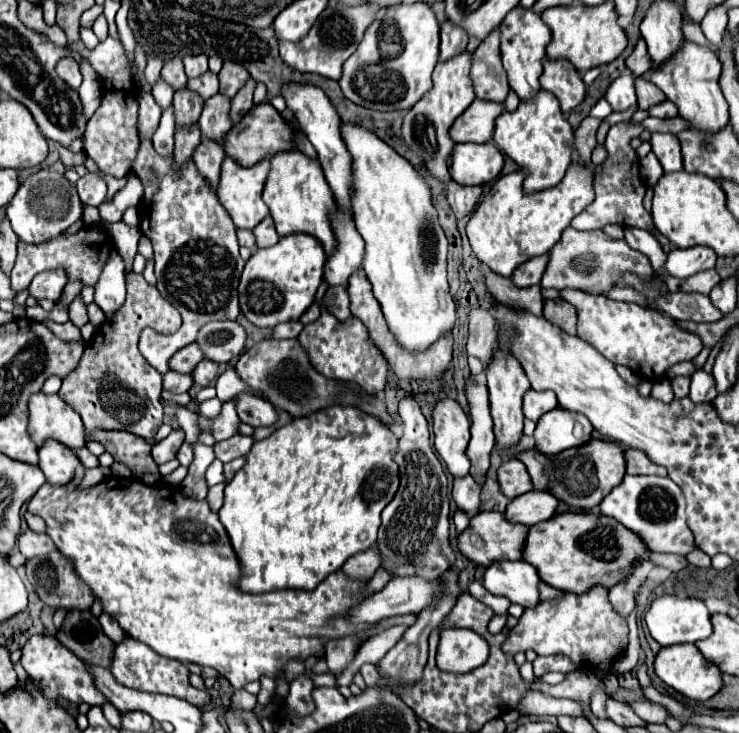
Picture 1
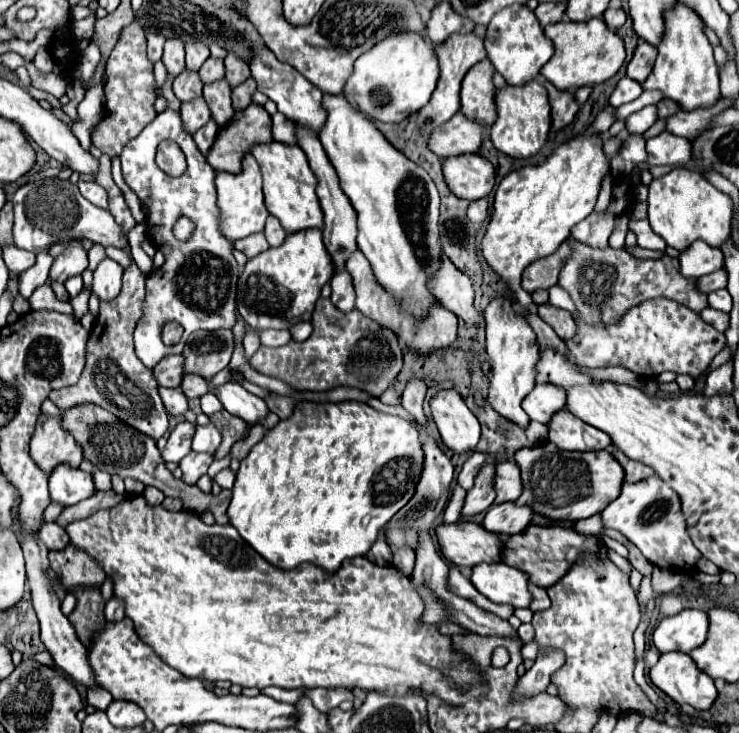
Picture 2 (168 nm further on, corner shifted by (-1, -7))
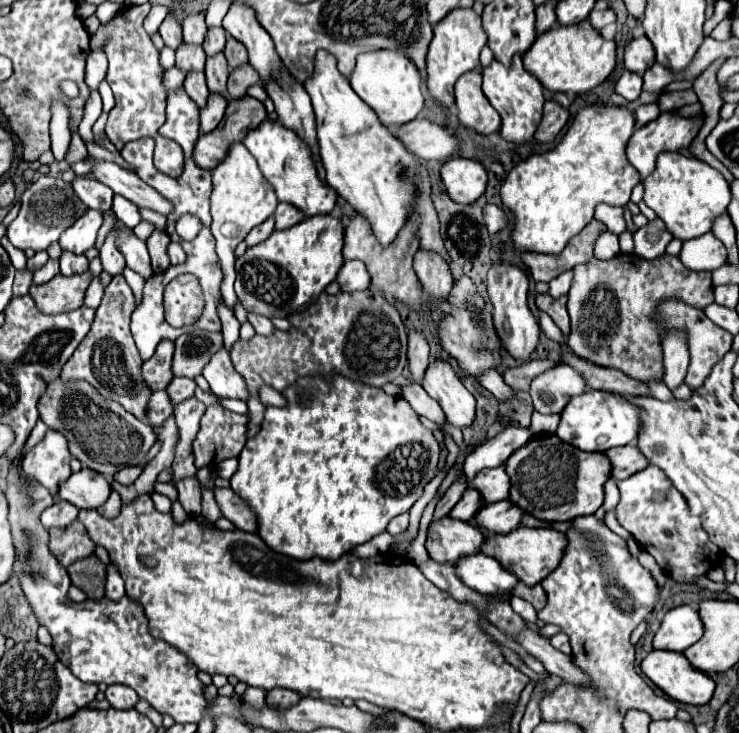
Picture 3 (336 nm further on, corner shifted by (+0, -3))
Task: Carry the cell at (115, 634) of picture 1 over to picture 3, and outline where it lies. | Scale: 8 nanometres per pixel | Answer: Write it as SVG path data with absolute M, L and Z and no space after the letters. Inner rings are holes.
M109 564L107 568L107 586L105 586L105 598L119 602L125 596L125 584L123 578L117 574L117 568Z

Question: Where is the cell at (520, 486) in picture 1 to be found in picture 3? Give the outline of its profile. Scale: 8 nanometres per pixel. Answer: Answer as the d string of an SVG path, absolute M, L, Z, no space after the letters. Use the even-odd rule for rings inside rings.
M505 466L481 470L481 474L477 474L477 478L473 478L473 482L469 486L481 490L481 494L483 494L483 498L487 502L507 500L509 498L509 490L511 490Z

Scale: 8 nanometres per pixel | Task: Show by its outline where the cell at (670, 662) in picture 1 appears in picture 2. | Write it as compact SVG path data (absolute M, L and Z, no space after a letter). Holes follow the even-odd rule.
M662 654L650 668L650 680L678 704L708 710L716 700L714 680L702 674L688 654Z

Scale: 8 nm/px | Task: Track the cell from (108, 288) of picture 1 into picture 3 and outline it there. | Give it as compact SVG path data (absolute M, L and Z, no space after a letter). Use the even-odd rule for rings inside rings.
M113 232L107 234L107 240L105 240L105 244L101 246L101 250L99 250L99 258L101 258L103 270L109 272L111 276L117 276L117 274L123 272L123 268L125 268L125 258L121 258L121 252L113 246Z

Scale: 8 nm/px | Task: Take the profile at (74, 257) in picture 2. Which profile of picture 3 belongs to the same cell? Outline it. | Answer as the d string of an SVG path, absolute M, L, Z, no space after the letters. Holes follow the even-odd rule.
M89 210L89 214L85 214L85 218L77 220L69 230L65 230L65 234L61 234L59 244L61 250L65 252L73 252L73 254L85 254L97 238L97 230L103 224L103 214L99 210Z

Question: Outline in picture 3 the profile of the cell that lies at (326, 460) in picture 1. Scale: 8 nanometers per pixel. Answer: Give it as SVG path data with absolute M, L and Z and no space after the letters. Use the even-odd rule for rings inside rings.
M309 376L299 378L283 394L287 406L267 406L261 430L241 450L231 488L255 512L257 534L271 550L297 560L315 556L337 560L381 534L397 514L409 512L423 494L425 484L433 478L439 444L403 398L387 396L381 388L347 378L325 382L321 376Z

